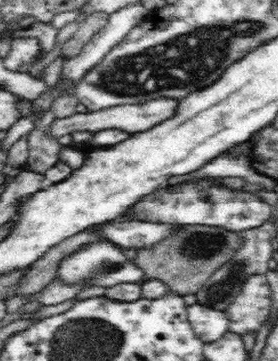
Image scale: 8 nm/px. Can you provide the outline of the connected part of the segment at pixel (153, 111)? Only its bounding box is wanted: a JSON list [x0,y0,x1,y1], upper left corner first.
[52,100,175,138]

